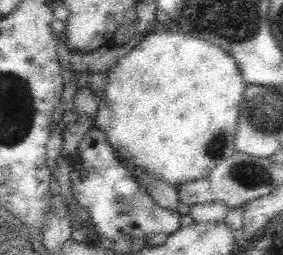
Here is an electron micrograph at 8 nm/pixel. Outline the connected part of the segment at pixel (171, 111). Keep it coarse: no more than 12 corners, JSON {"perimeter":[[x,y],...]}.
{"perimeter":[[147,30],[93,126],[175,187],[236,150],[247,85],[220,46]]}

